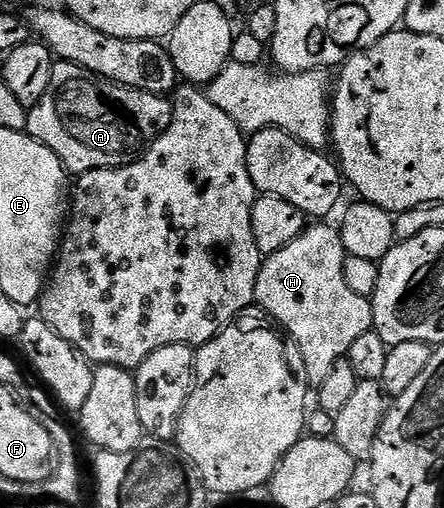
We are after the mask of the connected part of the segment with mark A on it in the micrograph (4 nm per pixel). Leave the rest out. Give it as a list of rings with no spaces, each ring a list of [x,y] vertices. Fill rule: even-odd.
[[[58,61],[44,99],[26,115],[26,132],[47,145],[62,161],[67,174],[119,169],[142,156],[172,123],[174,102],[169,96],[115,85],[71,61]]]

